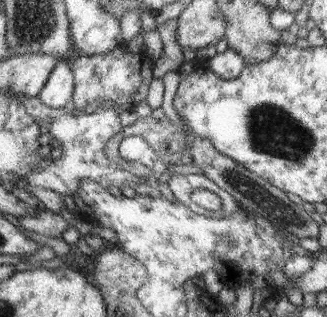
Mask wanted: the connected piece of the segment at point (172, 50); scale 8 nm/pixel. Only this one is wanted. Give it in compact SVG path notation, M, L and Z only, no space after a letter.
M176 21L172 25L161 23L157 26L163 43L163 53L160 65L154 66L154 77L162 78L168 71L178 72L183 64L182 56L184 48L176 41Z

